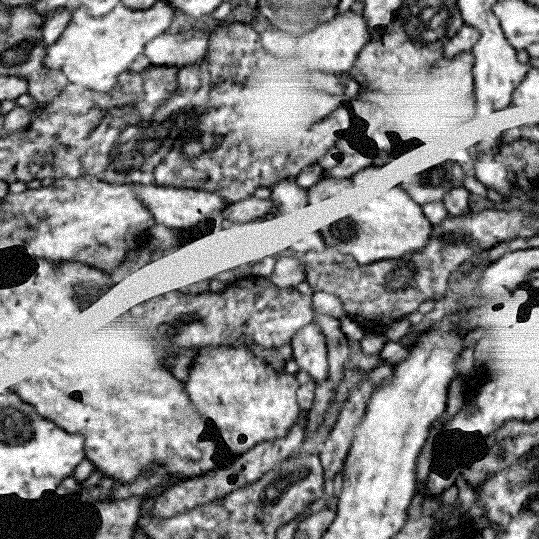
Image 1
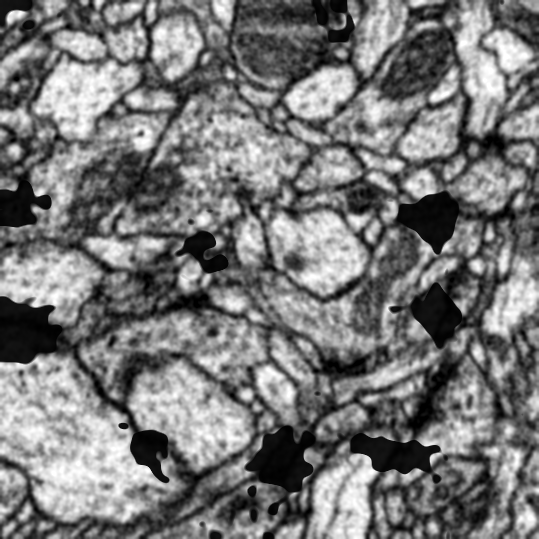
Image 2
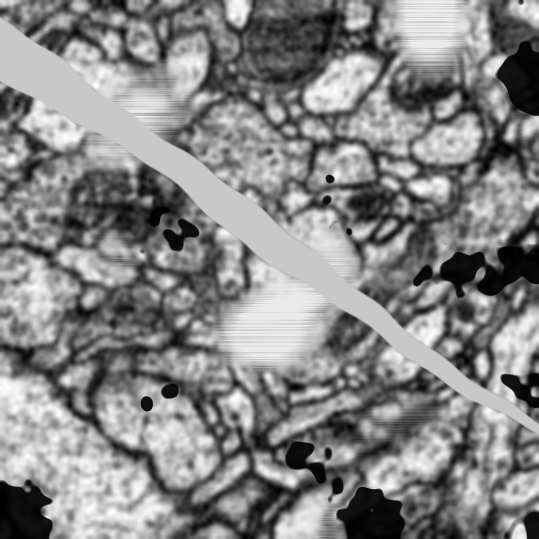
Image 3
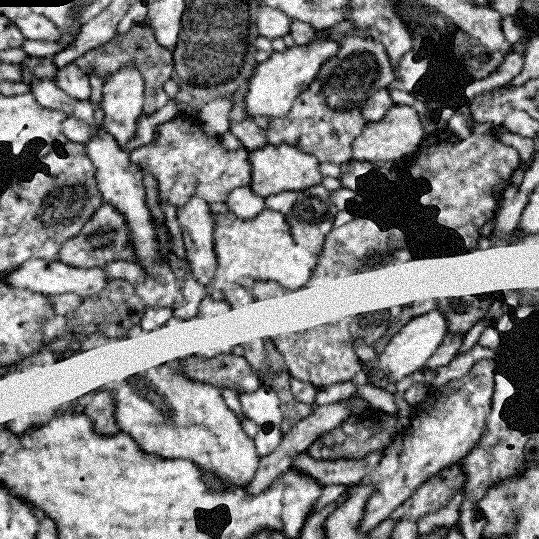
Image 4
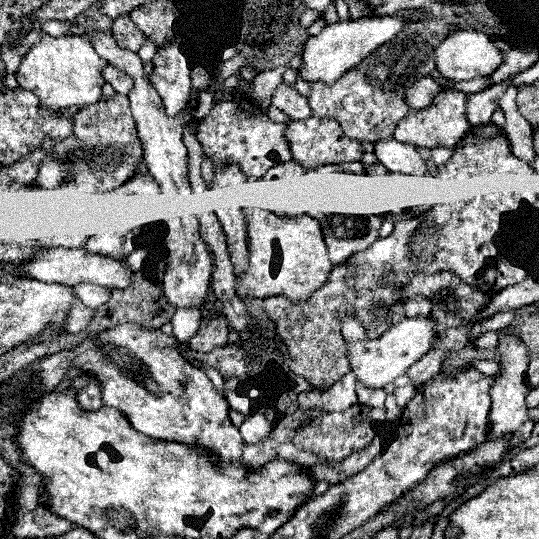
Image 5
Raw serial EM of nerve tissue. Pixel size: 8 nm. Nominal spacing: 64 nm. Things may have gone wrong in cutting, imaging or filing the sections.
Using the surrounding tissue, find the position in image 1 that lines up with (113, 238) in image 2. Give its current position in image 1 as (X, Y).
(151, 186)

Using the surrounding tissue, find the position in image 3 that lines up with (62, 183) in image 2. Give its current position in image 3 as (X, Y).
(53, 188)

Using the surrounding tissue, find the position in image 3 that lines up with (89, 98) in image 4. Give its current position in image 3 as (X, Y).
(154, 64)

